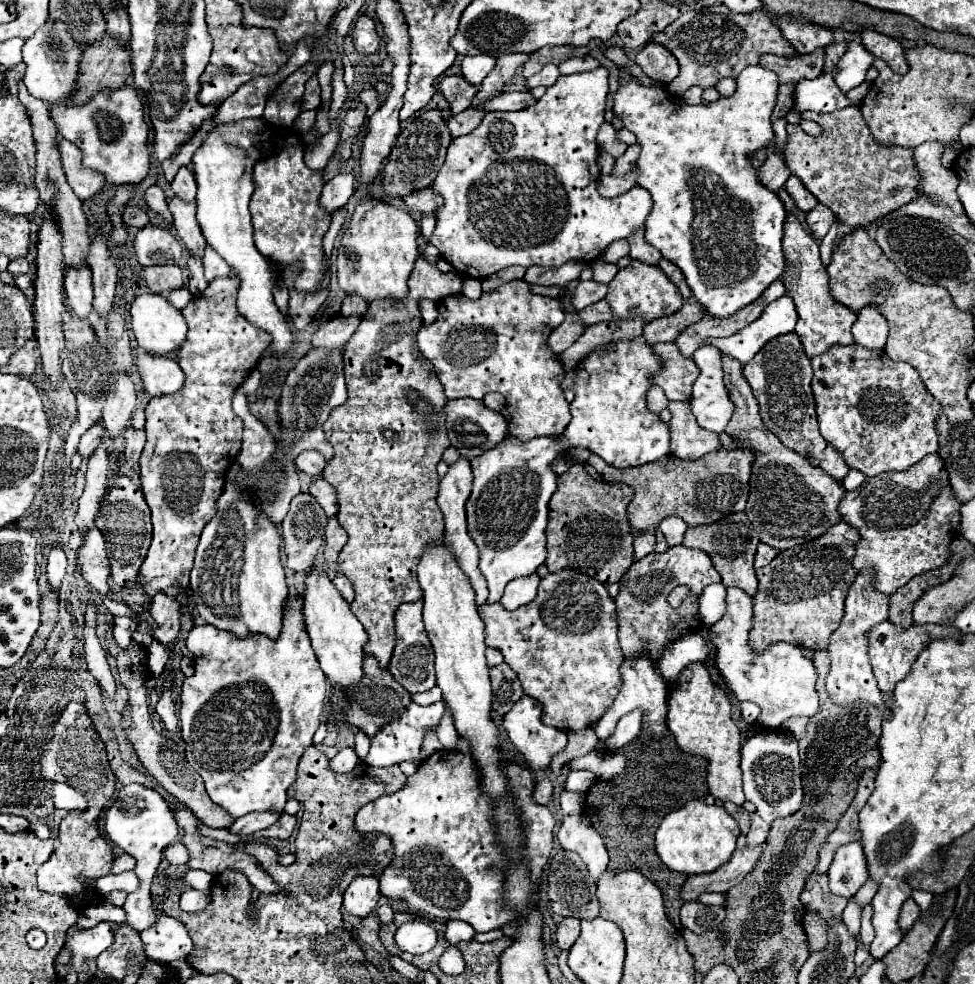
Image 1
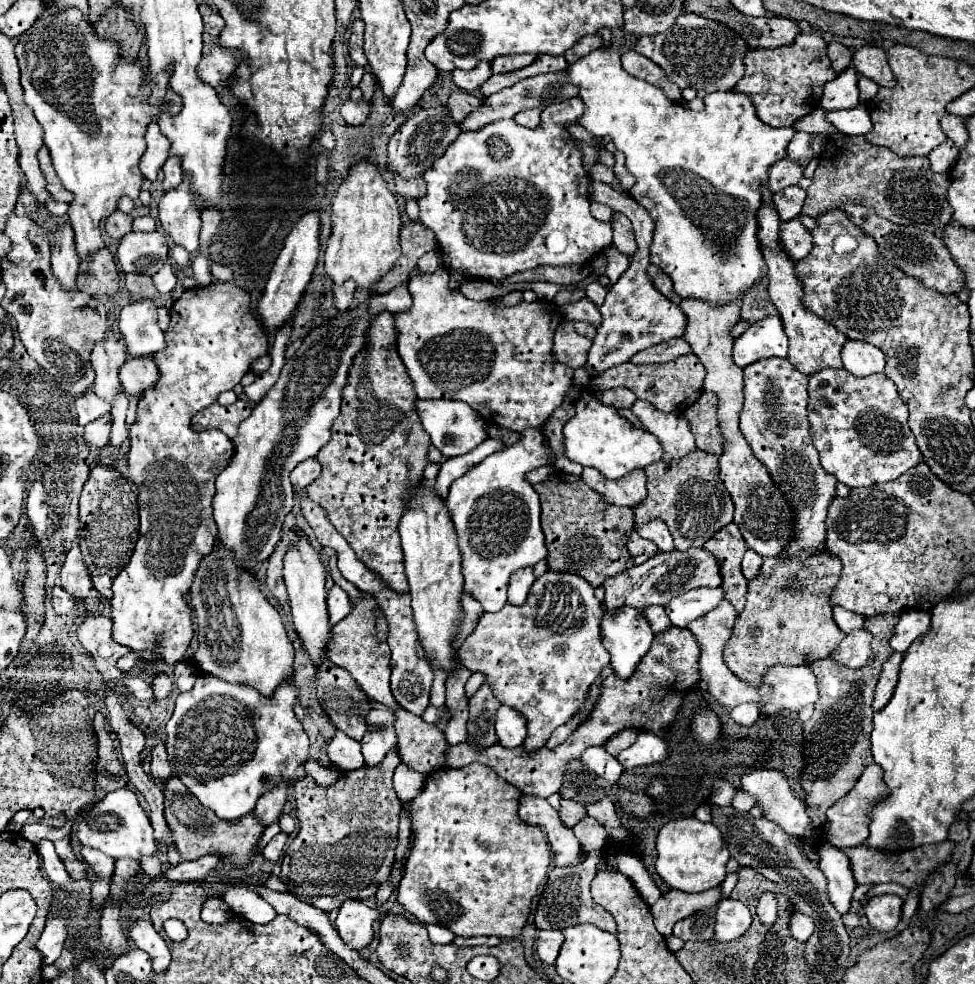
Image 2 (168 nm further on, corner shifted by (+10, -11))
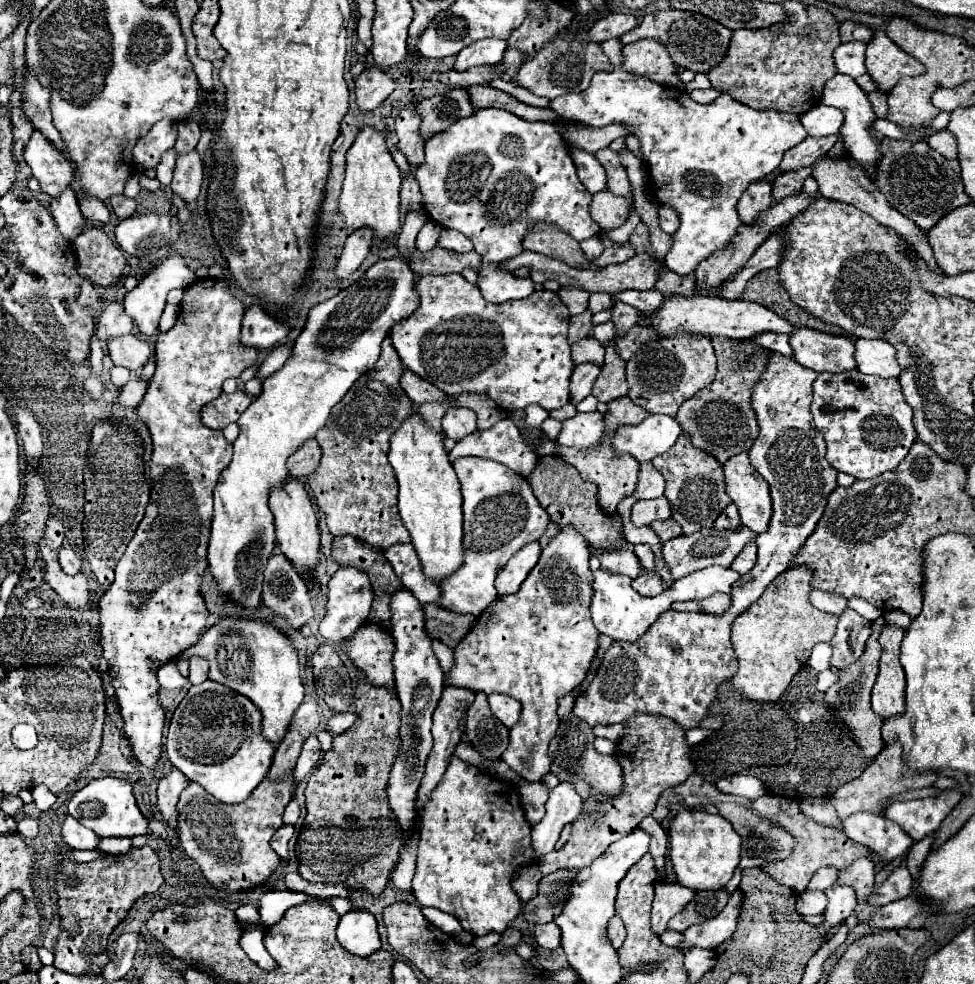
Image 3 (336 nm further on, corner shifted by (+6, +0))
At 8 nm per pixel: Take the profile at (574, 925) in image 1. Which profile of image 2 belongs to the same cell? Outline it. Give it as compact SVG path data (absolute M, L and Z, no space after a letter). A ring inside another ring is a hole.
M540 930L538 942L536 942L536 950L538 950L540 960L546 964L554 964L562 944L564 944L562 930Z

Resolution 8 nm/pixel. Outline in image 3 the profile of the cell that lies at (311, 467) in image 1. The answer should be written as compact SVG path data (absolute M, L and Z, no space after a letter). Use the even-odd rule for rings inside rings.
M308 439L306 443L302 443L296 449L296 453L292 453L288 457L288 471L290 471L290 475L294 475L298 479L304 479L312 471L316 471L320 459L322 459L320 445L316 443L316 439Z

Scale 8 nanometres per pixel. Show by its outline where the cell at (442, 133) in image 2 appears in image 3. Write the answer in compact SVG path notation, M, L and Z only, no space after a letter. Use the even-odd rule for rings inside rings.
M450 89L444 95L434 95L432 99L420 101L418 113L422 117L422 127L420 127L422 137L430 139L432 135L446 129L456 119L472 115L474 107L468 99L466 89Z

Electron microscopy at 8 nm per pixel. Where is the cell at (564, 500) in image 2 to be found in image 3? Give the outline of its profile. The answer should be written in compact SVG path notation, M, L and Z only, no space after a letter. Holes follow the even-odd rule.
M542 455L538 457L536 469L530 473L528 483L532 485L532 491L540 505L546 509L550 519L558 523L560 527L572 525L576 527L590 547L594 549L622 549L626 545L622 535L622 517L616 515L604 515L596 503L596 487L588 481L584 481L578 471L566 463L564 459L554 459L556 455Z

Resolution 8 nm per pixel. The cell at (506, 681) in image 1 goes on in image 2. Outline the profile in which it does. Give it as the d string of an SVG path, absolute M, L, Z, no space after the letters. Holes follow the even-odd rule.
M482 684L476 694L470 698L470 720L468 720L468 734L478 744L478 748L488 748L496 744L494 734L494 718L496 710L500 708L500 700L492 694L492 686Z

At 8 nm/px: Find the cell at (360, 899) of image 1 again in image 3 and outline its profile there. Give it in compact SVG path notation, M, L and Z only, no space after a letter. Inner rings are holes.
M350 911L338 923L338 943L356 957L370 957L380 951L376 919L368 911Z

